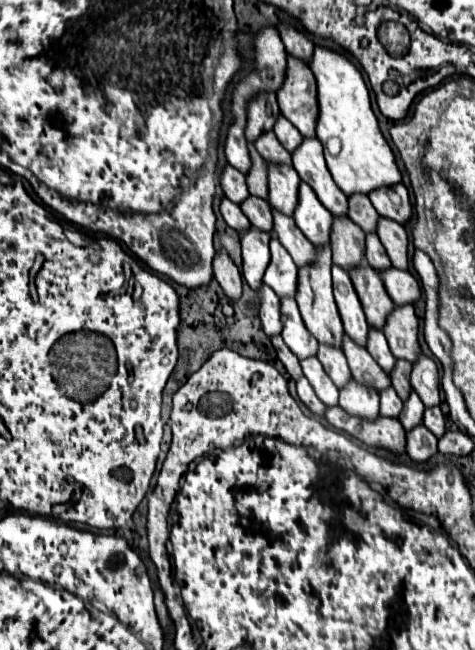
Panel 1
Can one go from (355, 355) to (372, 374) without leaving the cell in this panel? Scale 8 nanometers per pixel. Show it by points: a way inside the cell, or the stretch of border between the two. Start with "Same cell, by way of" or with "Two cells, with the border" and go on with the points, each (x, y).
Same cell, by way of (366, 361)

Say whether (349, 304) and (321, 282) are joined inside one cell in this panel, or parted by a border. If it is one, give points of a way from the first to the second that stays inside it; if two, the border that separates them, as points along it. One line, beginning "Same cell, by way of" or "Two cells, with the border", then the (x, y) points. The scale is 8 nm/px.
Two cells, with the border (333, 265), (331, 269), (333, 295), (345, 333)

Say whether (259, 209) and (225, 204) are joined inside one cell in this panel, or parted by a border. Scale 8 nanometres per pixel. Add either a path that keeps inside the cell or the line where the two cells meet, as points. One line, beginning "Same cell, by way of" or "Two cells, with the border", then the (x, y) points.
Two cells, with the border (240, 205), (242, 212), (244, 212), (246, 218), (248, 218), (251, 225)

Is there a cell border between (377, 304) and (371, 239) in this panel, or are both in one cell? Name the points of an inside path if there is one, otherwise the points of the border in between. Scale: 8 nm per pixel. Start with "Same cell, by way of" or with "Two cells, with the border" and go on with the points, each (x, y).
Two cells, with the border (364, 262), (367, 262), (370, 266), (372, 266), (372, 268), (375, 268), (380, 273)

